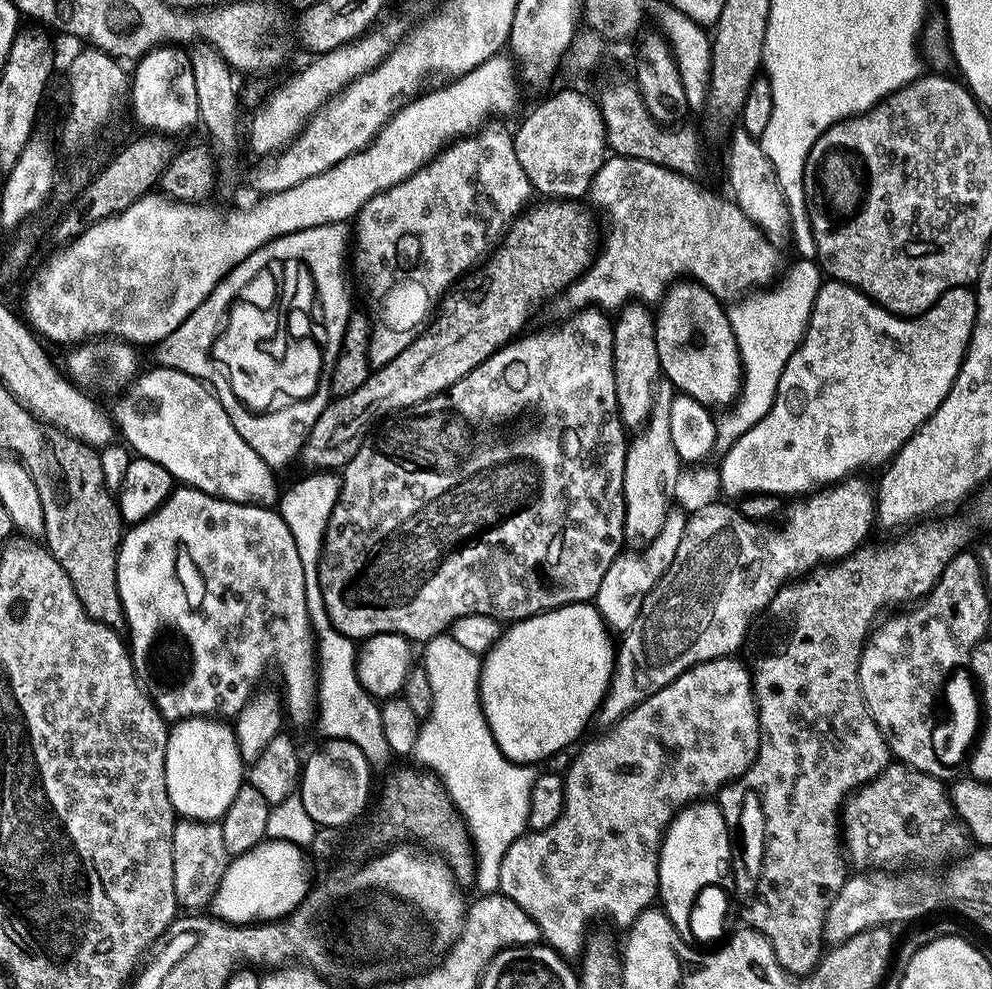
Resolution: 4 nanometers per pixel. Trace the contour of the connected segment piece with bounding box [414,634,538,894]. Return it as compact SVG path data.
M450 634L428 641L423 645L422 652L428 688L432 691L432 713L421 723L414 760L421 769L431 772L444 783L444 788L456 803L456 808L467 822L468 832L472 836L474 881L481 888L481 893L496 894L500 892L502 862L510 846L514 846L514 842L518 842L529 831L530 794L536 785L538 772L535 767L515 764L510 758L506 758L490 730L480 701L481 657L470 654L470 650L465 650L462 642L458 642Z

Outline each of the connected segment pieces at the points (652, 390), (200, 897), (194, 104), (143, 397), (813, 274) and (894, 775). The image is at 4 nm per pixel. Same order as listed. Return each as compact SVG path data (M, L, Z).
M629 306L619 313L614 320L614 374L618 386L618 402L620 417L624 419L625 429L640 430L651 418L652 403L655 402L657 384L662 380L660 359L658 358L658 342L656 341L656 316L647 307Z
M179 821L174 836L174 882L177 905L181 909L190 909L190 912L207 909L216 896L221 878L225 876L231 861L232 857L226 850L226 840L222 835L220 825L207 821Z
M165 46L162 48L155 48L153 52L148 53L147 56L143 57L135 65L136 68L136 76L134 72L134 79L131 81L130 84L130 102L132 100L132 104L136 110L136 120L138 123L141 124L142 127L144 127L144 130L147 130L149 133L152 134L163 134L169 138L180 138L180 135L183 134L183 132L188 132L191 130L192 127L199 125L201 123L200 118L200 112L199 112L199 100L198 100L198 89L195 85L194 80L194 68L191 66L191 58L189 56L189 53L185 51L183 47L180 46Z
M161 366L154 368L153 372L145 371L138 375L131 387L117 399L121 400L116 404L114 419L123 443L139 459L166 466L173 481L181 485L235 504L254 504L275 509L282 499L282 487L280 488L275 476L277 473L238 434L215 391L207 383L195 380L189 374Z
M819 263L800 264L784 281L781 279L767 290L753 291L731 305L728 317L738 342L740 361L744 363L744 389L740 399L719 417L718 445L736 444L742 434L754 430L754 426L770 414L778 394L778 382L782 382L782 370L786 370L786 362L794 358L808 332L808 323L822 287L820 276Z
M899 762L889 764L888 769L873 784L865 784L845 803L842 809L842 836L846 841L846 852L851 863L856 863L860 867L857 869L860 870L900 866L896 864L902 863L903 860L921 860L921 865L932 866L928 864L936 864L939 860L955 862L970 852L969 830L952 804L952 797L945 781L925 772L907 768Z

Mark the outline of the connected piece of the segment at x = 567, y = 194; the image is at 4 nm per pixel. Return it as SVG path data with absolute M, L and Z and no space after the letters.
M560 92L540 104L514 136L518 162L541 197L580 202L592 191L592 183L610 158L607 126L600 105L580 92Z

